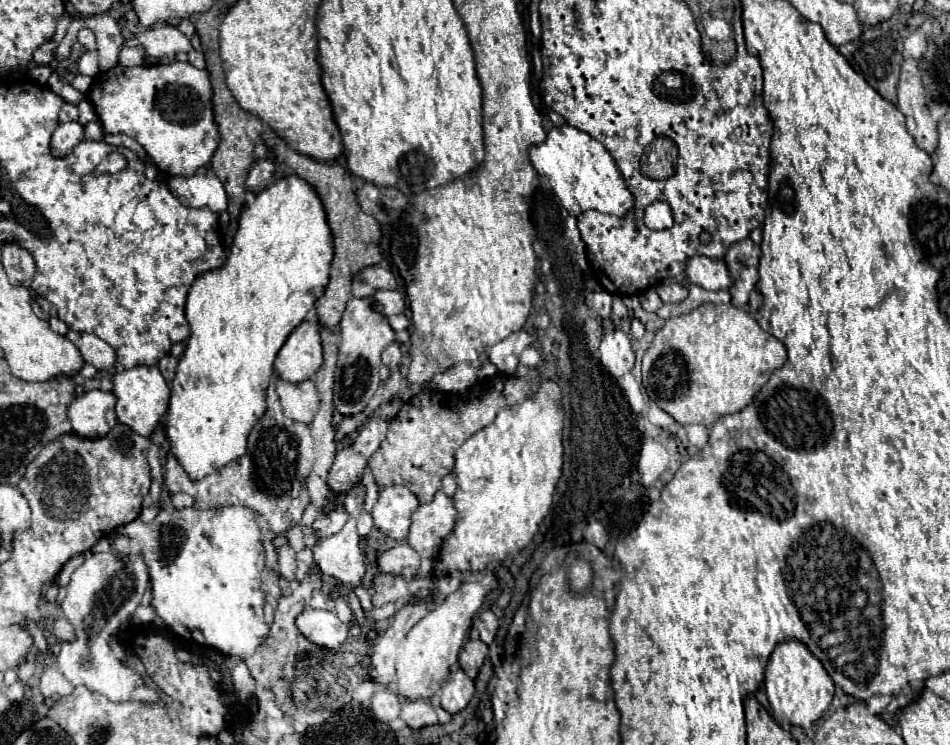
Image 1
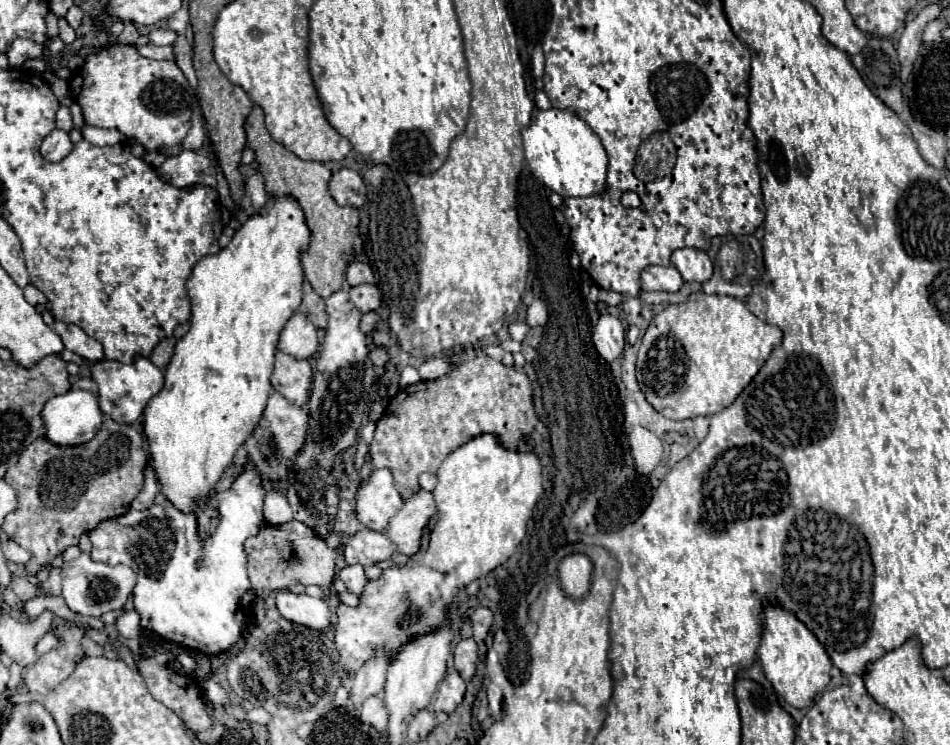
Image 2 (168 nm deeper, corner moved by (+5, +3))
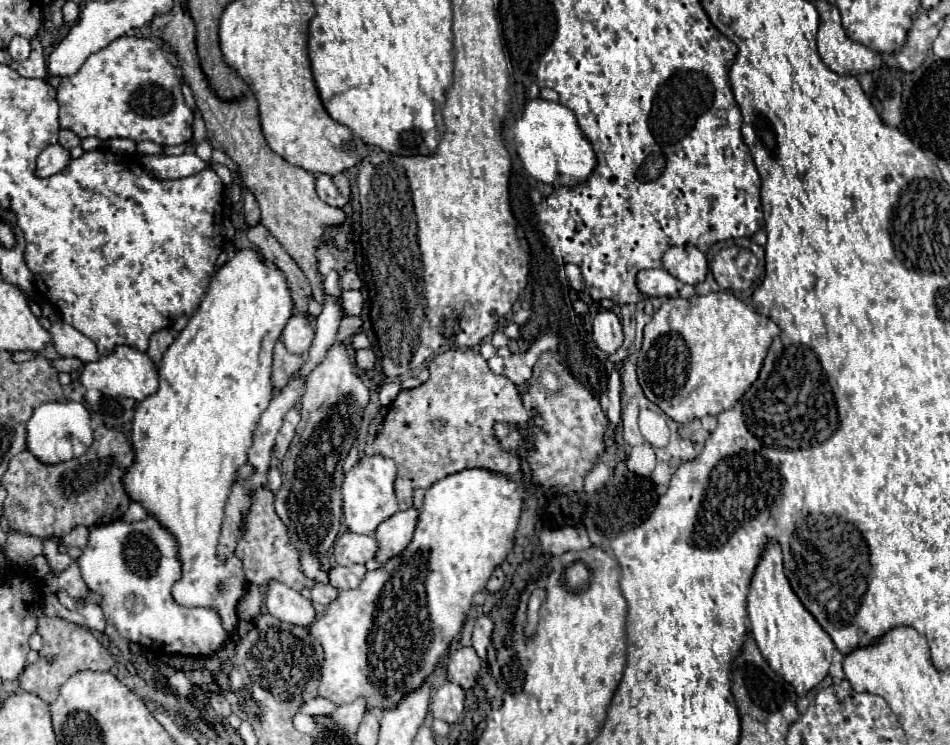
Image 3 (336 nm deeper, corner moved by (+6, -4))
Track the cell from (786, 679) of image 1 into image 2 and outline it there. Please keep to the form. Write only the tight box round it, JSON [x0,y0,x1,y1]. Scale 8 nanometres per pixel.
[757,605,833,709]

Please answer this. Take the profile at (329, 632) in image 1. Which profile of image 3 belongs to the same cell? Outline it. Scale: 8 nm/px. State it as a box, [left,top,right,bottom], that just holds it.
[266,580,316,626]

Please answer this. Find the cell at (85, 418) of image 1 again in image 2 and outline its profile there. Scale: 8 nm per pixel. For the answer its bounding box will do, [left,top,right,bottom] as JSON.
[43,391,103,445]

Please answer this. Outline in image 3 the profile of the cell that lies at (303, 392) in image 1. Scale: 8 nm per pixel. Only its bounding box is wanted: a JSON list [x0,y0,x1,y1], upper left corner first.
[272,340,304,390]

